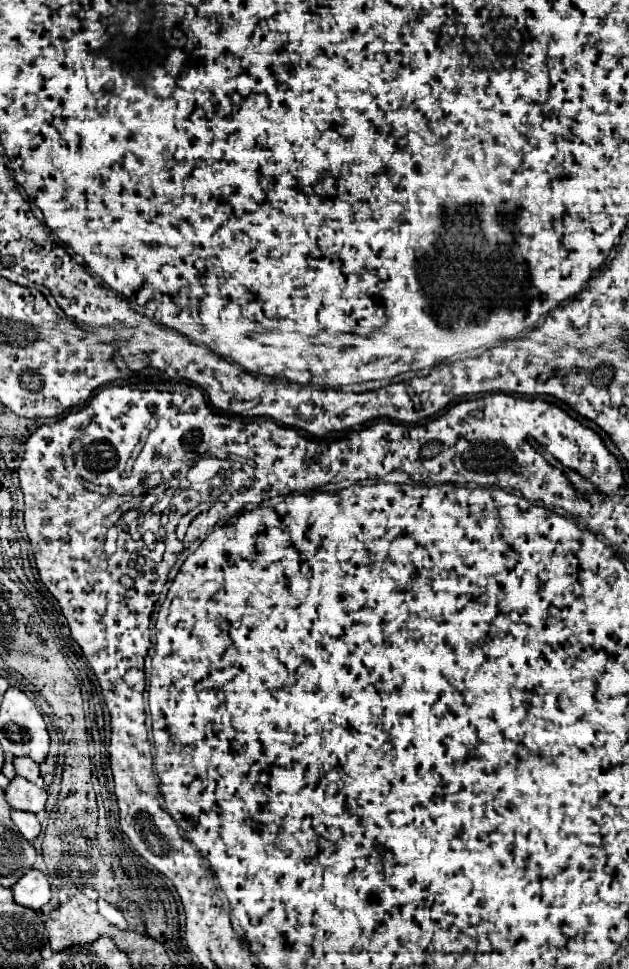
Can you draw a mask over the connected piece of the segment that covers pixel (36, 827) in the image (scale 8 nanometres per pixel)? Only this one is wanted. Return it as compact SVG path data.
M14 810L12 812L12 822L16 824L16 828L22 832L22 836L28 840L28 842L34 842L34 838L40 834L42 826L40 826L40 820L36 814L28 814L28 812L20 812L20 810Z

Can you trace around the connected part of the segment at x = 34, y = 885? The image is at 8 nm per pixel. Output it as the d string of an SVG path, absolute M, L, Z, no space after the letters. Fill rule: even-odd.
M30 870L14 886L14 900L32 910L40 910L50 902L50 884L40 870Z

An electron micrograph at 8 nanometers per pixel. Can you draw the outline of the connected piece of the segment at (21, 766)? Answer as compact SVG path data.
M14 758L14 768L16 768L16 774L26 778L26 780L36 780L40 776L40 770L38 770L38 764L32 762L30 758Z

